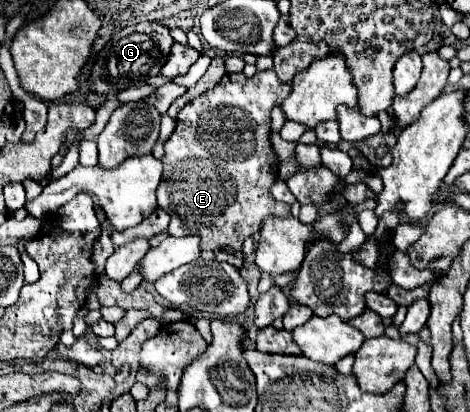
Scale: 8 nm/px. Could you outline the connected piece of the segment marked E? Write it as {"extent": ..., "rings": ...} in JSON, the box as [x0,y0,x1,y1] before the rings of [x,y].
{"extent":[158,70,290,252],"rings":[[[274,70],[256,72],[252,78],[246,78],[242,72],[238,72],[226,74],[212,90],[204,92],[180,110],[176,118],[176,130],[164,144],[164,172],[158,186],[158,206],[172,216],[168,226],[170,236],[196,234],[202,238],[202,252],[218,250],[222,246],[232,246],[240,252],[244,240],[260,230],[260,224],[266,216],[290,214],[290,206],[280,204],[270,196],[270,186],[278,176],[278,158],[270,144],[270,112],[288,94],[290,84],[280,82]]]}

